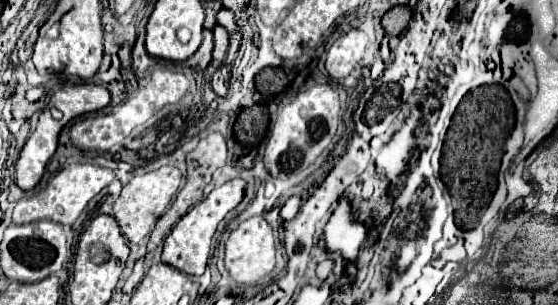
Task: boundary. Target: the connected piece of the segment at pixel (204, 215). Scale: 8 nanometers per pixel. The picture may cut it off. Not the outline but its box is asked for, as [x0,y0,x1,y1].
[163,178,245,276]

